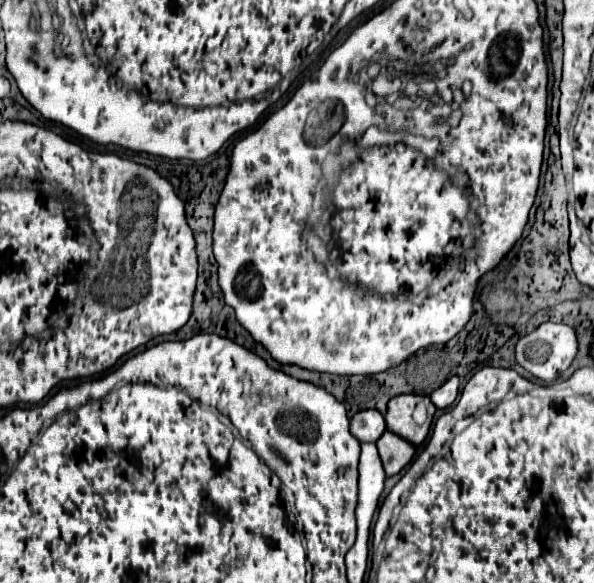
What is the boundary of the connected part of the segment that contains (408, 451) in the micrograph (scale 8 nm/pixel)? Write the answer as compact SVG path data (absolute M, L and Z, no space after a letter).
M390 430L384 432L384 436L376 442L376 446L380 450L380 458L386 468L386 476L398 474L416 454L414 444L410 444L408 440L404 440L402 436L398 436Z

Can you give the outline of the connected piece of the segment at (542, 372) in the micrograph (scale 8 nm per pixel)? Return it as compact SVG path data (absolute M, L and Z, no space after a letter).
M554 322L540 324L534 332L526 334L516 344L516 360L518 360L518 364L522 368L526 368L530 374L534 374L536 378L544 380L544 382L552 382L564 370L568 370L572 360L576 358L576 354L578 354L576 332L566 324L554 324Z

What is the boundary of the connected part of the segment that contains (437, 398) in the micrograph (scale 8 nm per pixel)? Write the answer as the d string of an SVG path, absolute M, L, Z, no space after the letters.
M452 376L452 378L448 378L446 384L442 384L438 390L434 390L430 398L436 404L436 408L450 408L458 396L458 388L460 388L460 378Z

